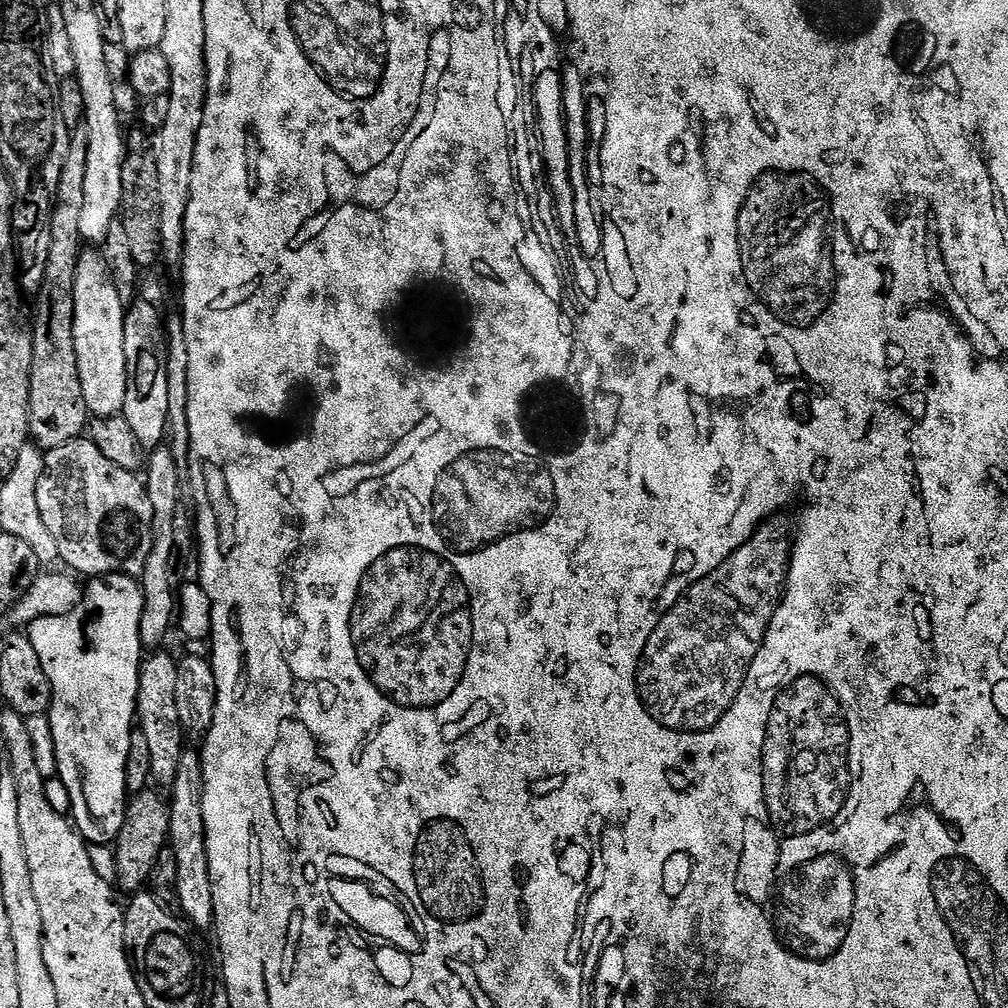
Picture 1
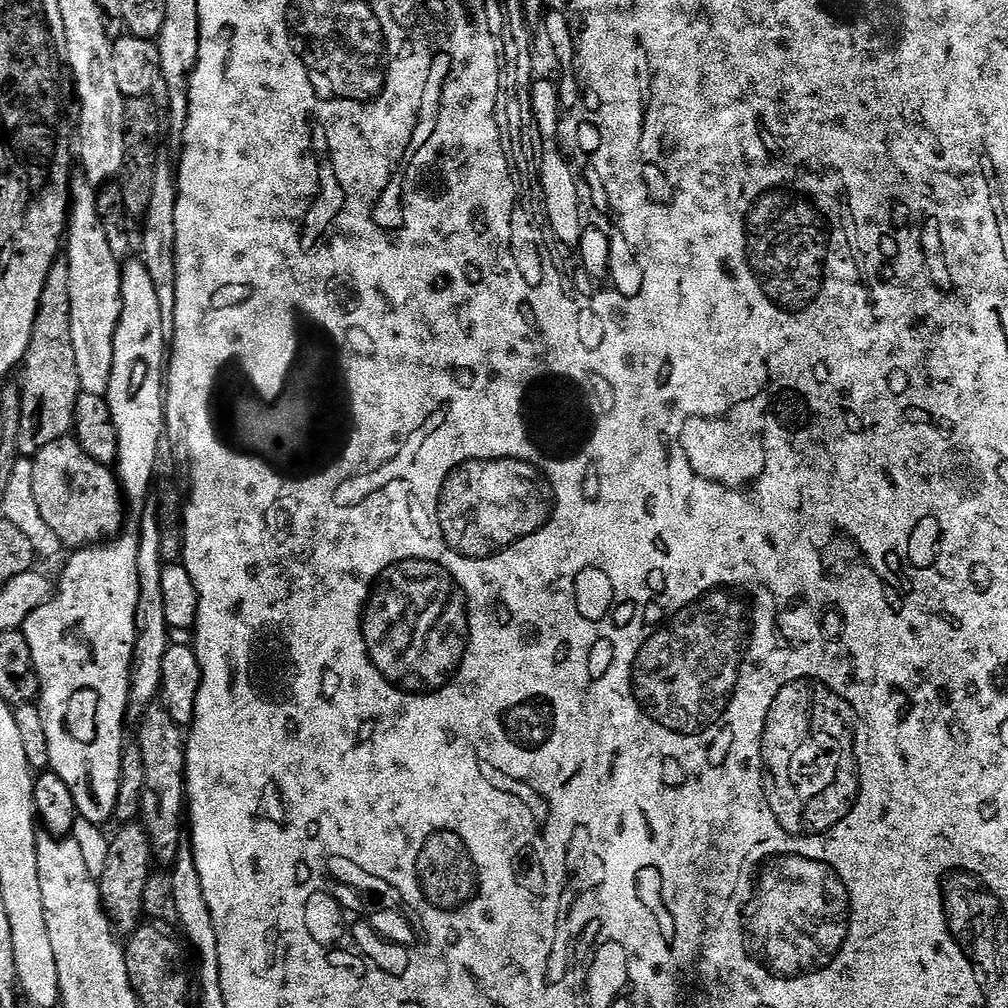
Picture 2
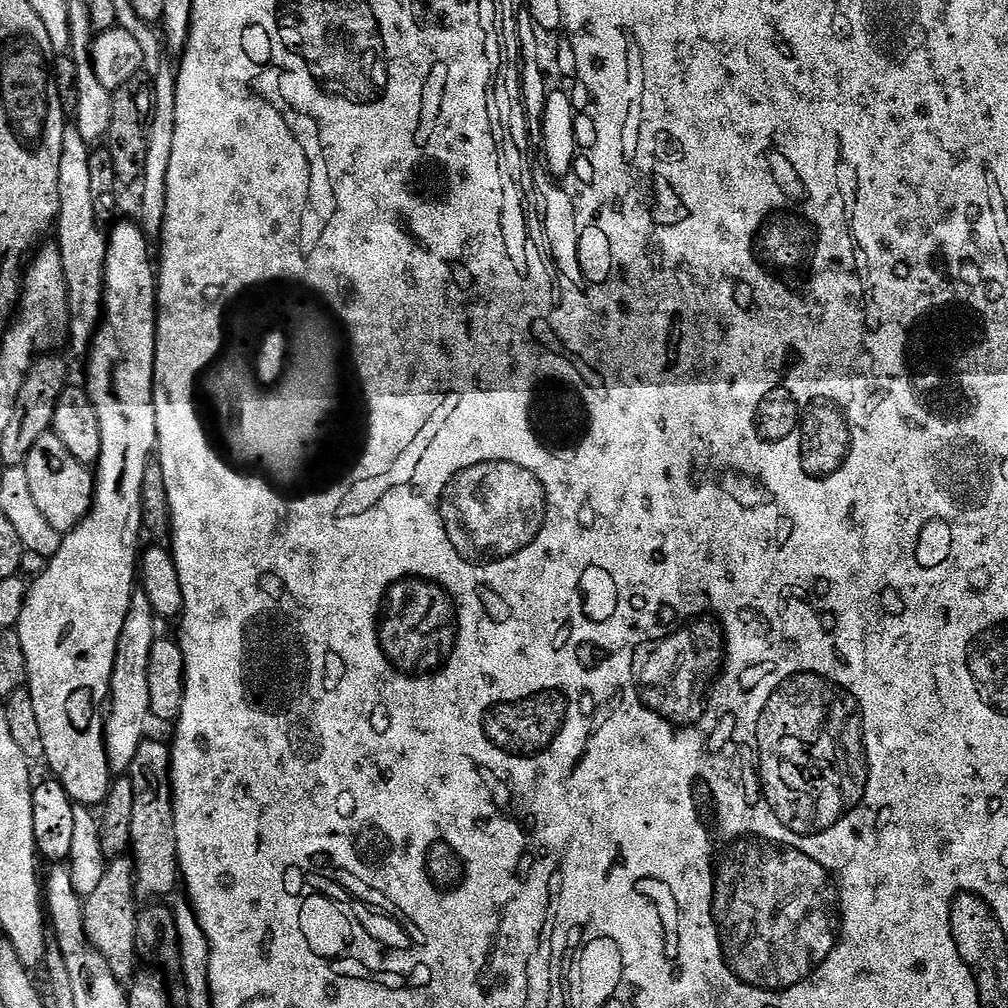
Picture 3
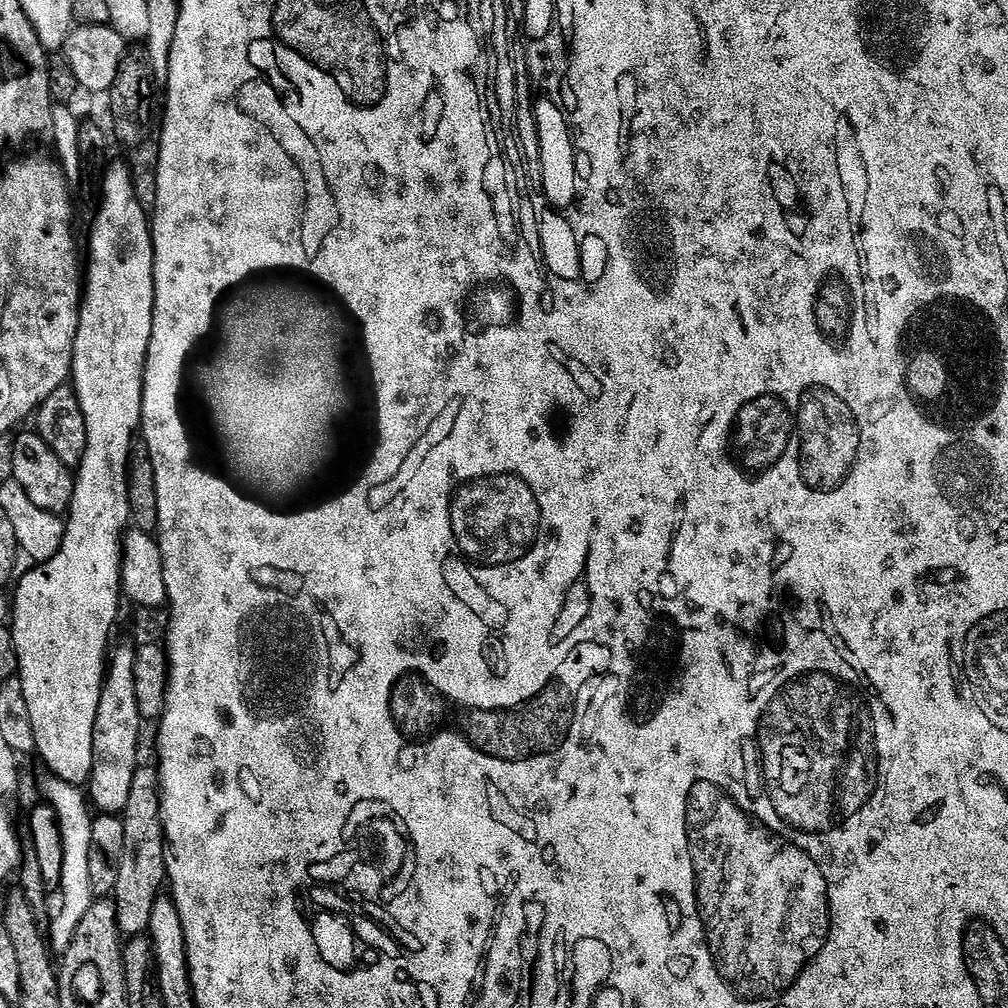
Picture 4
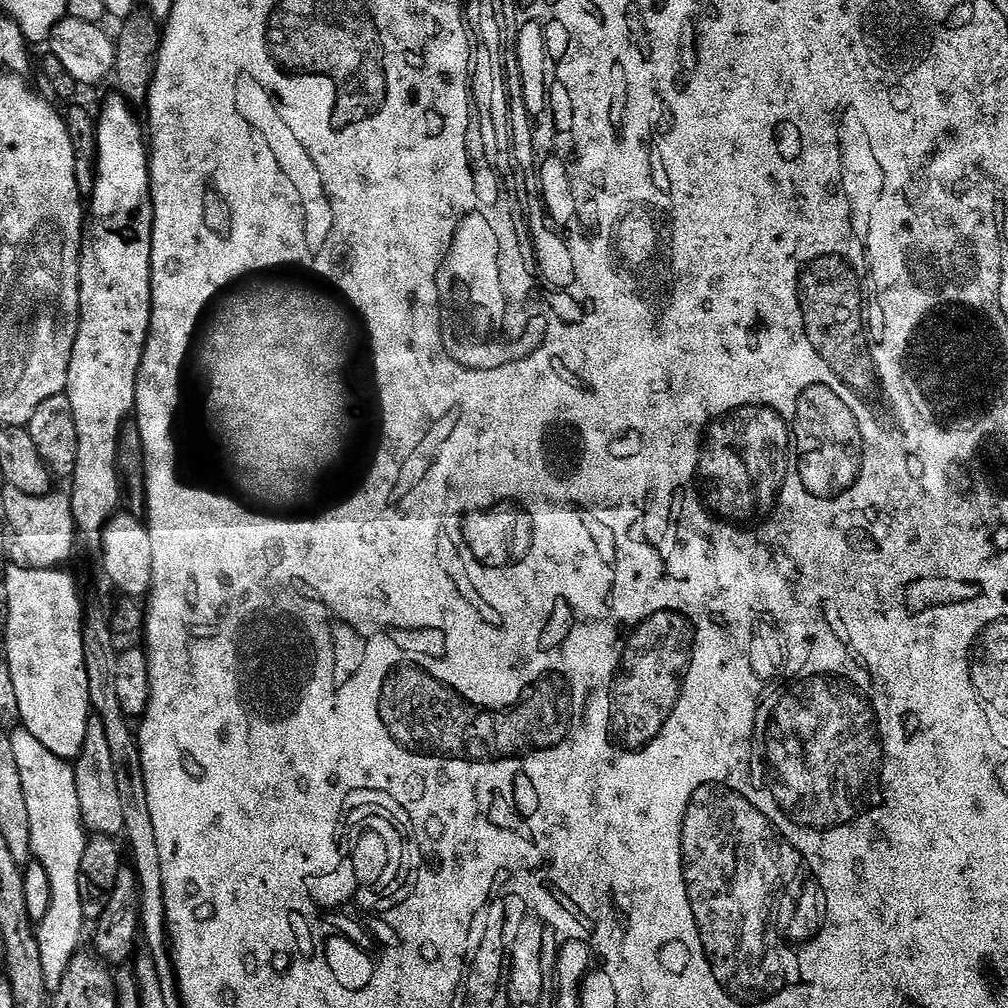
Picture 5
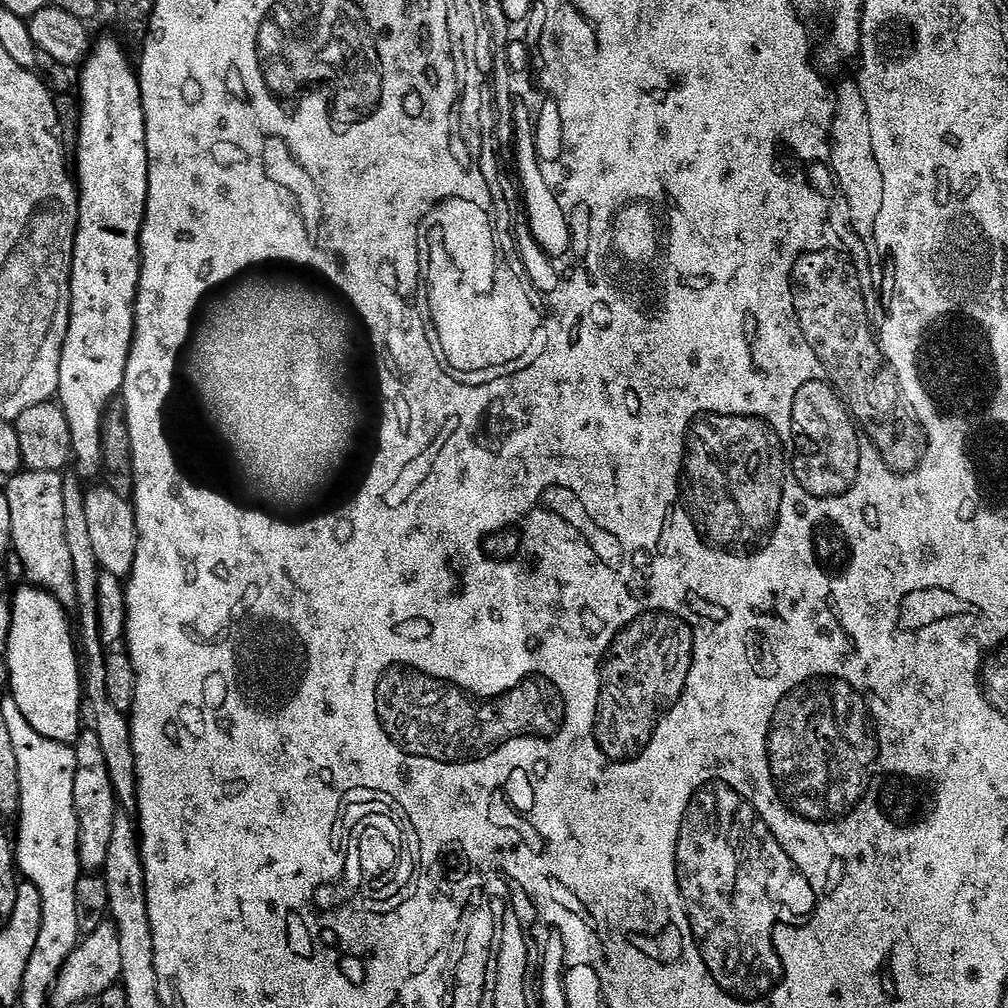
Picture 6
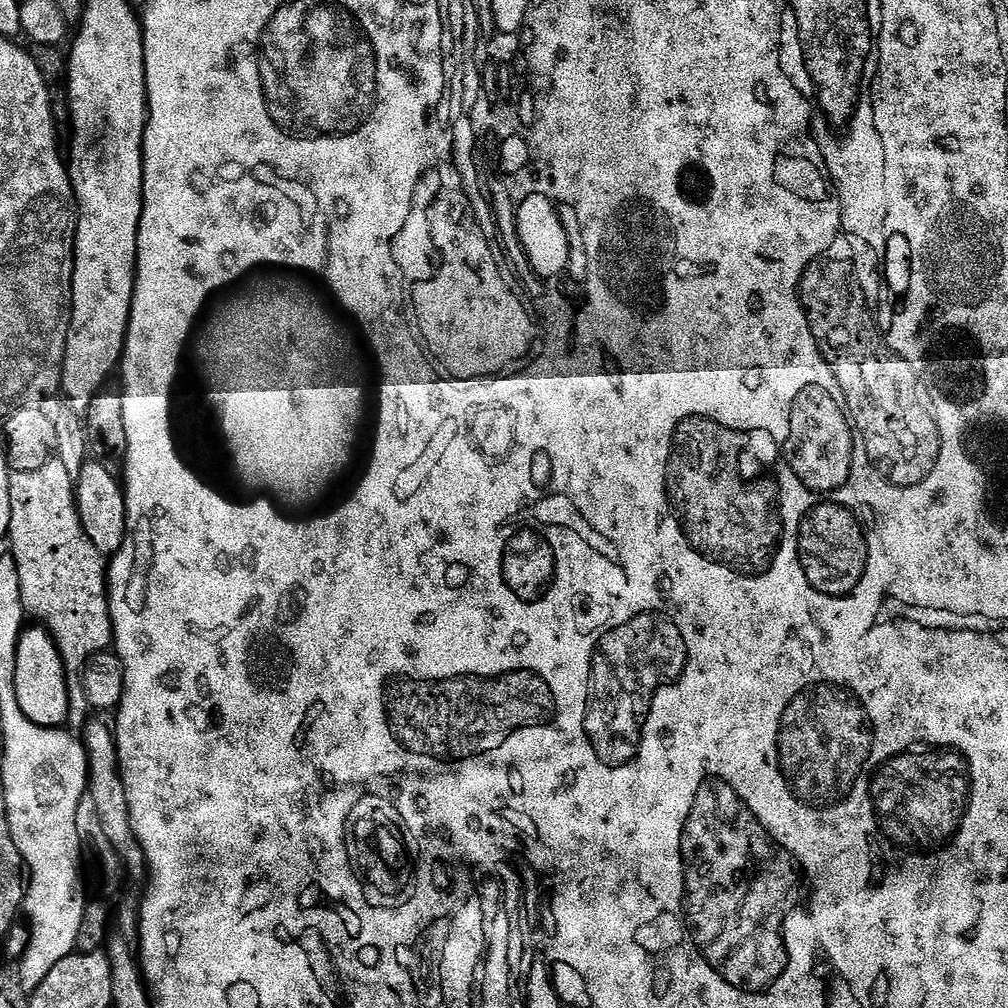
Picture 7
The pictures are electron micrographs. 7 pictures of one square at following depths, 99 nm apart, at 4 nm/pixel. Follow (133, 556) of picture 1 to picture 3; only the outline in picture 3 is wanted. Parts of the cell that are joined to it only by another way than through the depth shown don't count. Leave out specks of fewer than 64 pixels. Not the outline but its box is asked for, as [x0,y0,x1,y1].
[23,430,96,534]

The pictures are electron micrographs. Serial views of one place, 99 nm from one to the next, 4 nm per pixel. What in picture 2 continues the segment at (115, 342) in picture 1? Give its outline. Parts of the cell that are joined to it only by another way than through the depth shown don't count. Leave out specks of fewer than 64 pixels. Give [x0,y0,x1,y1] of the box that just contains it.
[66,174,121,397]

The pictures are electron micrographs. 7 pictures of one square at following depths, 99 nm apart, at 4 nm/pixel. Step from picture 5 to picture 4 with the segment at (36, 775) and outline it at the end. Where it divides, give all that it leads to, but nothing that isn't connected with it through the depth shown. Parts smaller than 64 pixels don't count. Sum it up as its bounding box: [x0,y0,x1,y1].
[43,778,94,954]

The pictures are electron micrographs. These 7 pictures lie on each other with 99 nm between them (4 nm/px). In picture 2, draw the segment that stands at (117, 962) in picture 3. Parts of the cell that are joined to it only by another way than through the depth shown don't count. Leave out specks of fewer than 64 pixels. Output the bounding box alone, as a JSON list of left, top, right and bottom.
[98,822,154,934]

